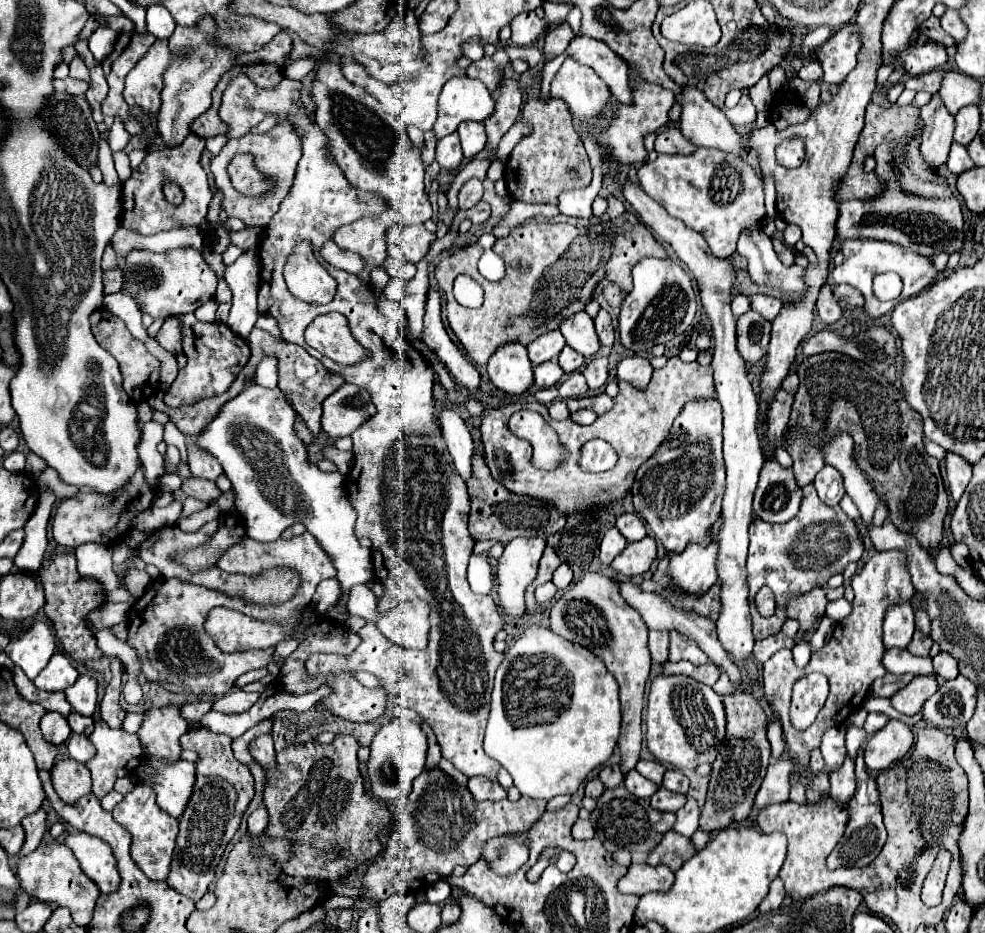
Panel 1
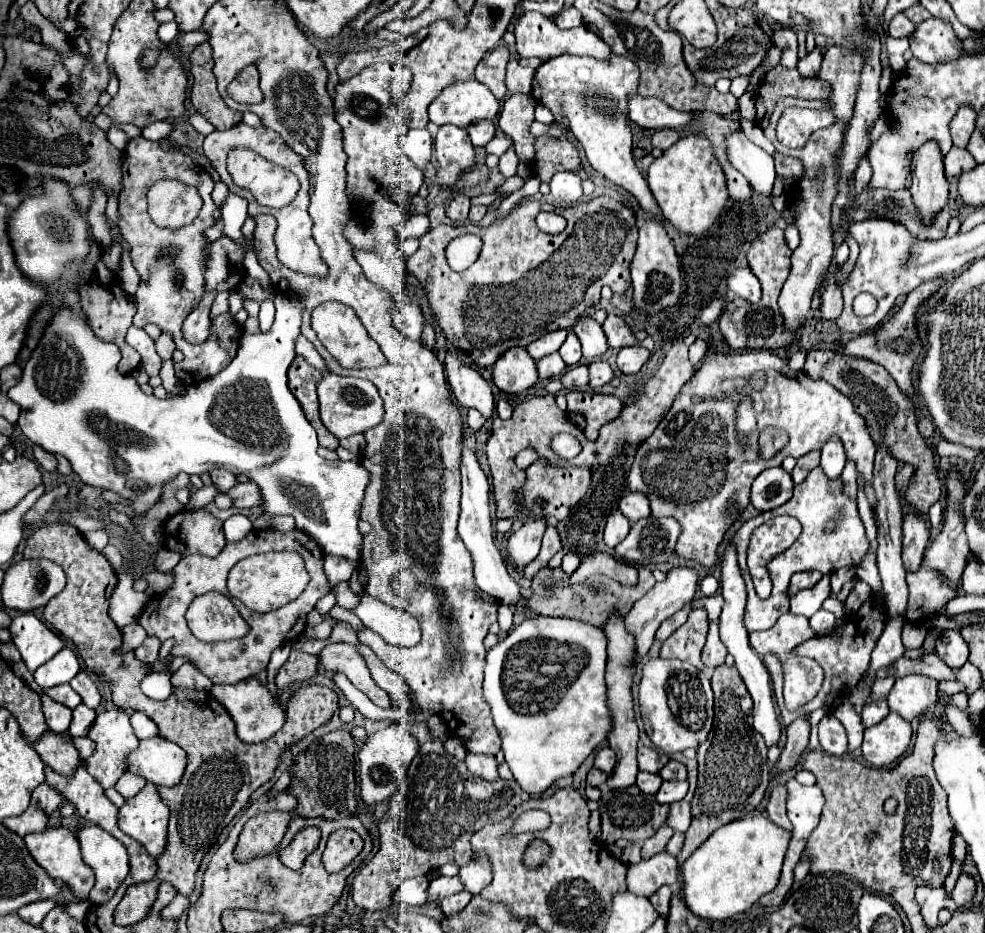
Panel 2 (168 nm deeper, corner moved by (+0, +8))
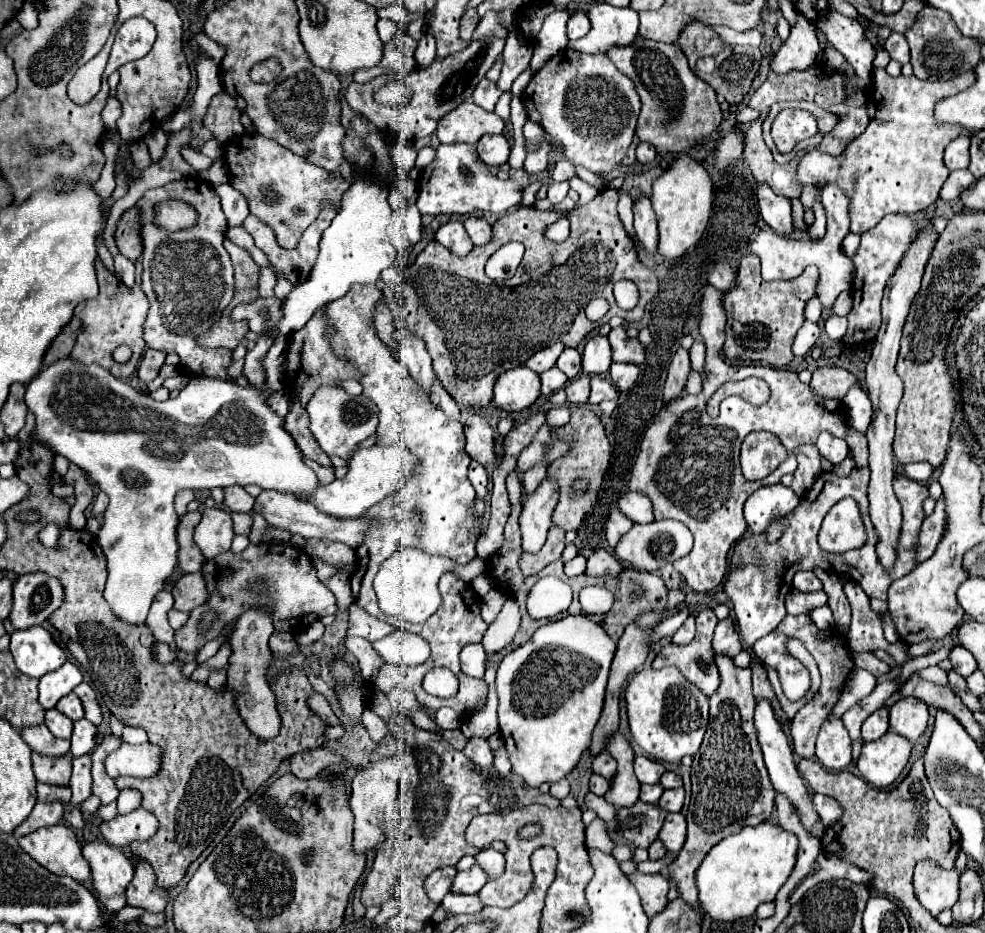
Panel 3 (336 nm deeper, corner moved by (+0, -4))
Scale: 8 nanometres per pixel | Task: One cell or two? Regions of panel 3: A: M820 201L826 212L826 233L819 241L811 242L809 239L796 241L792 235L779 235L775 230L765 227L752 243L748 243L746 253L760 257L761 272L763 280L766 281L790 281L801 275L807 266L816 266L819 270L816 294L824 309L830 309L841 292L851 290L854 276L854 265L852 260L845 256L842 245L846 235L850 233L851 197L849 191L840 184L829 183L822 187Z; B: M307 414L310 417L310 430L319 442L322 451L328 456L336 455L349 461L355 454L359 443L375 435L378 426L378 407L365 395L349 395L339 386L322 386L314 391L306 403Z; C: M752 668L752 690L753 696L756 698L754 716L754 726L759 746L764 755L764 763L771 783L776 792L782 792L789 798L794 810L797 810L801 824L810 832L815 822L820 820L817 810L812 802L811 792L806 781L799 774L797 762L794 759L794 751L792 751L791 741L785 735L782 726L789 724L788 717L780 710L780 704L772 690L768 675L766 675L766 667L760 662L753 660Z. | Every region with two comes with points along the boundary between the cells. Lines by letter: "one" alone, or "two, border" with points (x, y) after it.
A: one
B: one
C: two, border (756, 698), (763, 695), (769, 701), (776, 717), (783, 724)

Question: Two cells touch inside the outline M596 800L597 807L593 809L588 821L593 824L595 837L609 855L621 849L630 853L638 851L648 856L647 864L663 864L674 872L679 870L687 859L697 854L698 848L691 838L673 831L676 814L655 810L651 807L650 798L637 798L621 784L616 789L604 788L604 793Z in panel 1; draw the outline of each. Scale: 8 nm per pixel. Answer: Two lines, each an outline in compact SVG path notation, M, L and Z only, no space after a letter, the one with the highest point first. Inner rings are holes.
M623 784L616 789L604 788L604 793L596 800L597 807L593 809L588 821L593 824L595 837L599 839L609 855L621 849L630 853L638 851L650 855L651 850L655 849L663 839L663 835L673 830L676 821L676 814L655 810L651 807L650 798L635 797Z
M670 830L663 835L659 845L651 850L646 863L653 866L663 864L674 872L697 852L698 848L696 848L696 844L692 843L691 838Z

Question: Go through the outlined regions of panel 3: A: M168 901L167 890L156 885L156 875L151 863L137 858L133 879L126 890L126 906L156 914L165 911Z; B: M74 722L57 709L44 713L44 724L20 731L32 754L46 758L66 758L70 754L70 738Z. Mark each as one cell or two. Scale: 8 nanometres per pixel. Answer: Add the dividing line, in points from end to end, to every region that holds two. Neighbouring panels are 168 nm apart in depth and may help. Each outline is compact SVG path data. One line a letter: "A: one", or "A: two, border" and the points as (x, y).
A: one
B: two, border (45, 724), (46, 728), (55, 737), (69, 740)

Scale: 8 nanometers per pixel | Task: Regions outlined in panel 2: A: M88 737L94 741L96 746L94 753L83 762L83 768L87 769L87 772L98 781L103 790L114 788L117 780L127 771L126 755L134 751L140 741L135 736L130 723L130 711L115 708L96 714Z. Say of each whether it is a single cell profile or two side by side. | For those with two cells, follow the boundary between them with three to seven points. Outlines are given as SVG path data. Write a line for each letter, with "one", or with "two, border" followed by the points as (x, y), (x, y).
A: one

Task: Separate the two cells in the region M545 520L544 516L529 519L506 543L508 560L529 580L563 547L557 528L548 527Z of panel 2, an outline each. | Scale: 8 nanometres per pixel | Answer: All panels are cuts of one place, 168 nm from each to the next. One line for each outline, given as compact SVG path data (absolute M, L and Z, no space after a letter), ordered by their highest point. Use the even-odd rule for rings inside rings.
M535 516L529 519L520 529L508 537L506 549L508 560L522 572L528 563L531 563L537 554L540 553L542 537L544 537L547 521L544 516Z
M555 526L546 527L544 537L542 537L542 546L537 557L528 563L522 571L523 577L533 579L533 576L548 565L549 560L562 548L562 542L557 528Z

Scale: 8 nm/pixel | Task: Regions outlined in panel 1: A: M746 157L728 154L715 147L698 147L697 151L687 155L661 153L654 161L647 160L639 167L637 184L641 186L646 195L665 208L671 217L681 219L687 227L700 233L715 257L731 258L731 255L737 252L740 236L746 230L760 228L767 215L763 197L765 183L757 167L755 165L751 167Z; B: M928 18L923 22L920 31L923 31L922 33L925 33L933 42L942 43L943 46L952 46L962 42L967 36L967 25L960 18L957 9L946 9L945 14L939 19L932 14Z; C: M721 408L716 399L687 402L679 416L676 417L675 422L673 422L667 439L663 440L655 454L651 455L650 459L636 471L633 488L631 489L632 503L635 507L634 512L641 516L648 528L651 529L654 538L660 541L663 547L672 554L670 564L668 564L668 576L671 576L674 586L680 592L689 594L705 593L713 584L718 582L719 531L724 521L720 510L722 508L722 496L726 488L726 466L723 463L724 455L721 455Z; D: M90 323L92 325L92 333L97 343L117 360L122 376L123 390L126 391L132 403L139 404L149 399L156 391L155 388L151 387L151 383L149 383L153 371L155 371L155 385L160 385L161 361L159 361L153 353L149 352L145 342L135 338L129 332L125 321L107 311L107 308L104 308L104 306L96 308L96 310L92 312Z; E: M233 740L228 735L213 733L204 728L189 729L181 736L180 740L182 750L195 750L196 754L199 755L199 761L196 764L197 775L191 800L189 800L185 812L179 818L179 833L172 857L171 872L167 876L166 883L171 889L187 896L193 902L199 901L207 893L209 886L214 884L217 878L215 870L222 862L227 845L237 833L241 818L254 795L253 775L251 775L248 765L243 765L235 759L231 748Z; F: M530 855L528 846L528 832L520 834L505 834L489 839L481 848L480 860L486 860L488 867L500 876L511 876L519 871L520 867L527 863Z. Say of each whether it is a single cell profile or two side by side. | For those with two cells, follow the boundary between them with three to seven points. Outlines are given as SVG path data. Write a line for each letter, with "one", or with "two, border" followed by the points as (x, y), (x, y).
A: one
B: two, border (940, 18), (939, 24), (941, 28), (956, 42)
C: two, border (720, 514), (707, 530), (709, 539), (706, 543), (690, 541), (680, 551), (672, 554)
D: one
E: one
F: one

